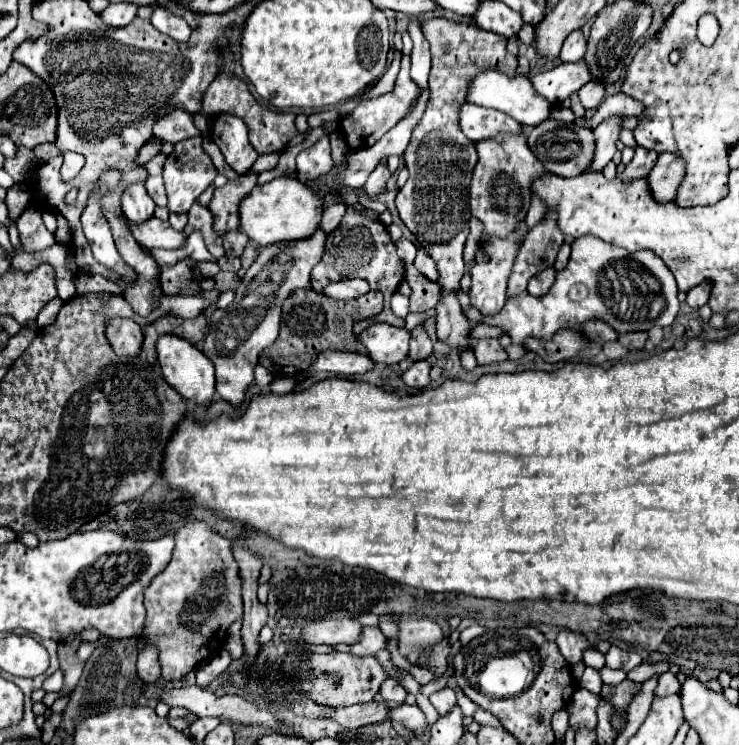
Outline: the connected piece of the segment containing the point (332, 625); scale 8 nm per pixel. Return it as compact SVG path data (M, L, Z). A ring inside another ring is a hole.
M350 617L344 619L320 619L310 621L302 629L302 639L312 645L354 645L362 625Z

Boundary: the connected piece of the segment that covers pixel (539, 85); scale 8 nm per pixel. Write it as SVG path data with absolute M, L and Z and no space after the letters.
M584 59L576 63L560 63L548 71L540 71L532 77L534 89L546 97L548 101L562 103L572 93L576 93L582 85L592 81L592 73Z

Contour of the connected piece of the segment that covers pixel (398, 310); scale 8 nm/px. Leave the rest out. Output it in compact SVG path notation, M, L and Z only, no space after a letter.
M396 293L392 297L392 311L398 315L398 317L406 317L408 315L408 297L402 295L402 293Z

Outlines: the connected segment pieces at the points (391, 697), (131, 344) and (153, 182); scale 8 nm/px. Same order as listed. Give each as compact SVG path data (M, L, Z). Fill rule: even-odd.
M386 679L384 683L382 683L382 687L380 687L380 695L382 695L382 699L386 699L386 701L390 701L390 703L398 703L398 705L403 704L406 699L406 689L404 687L400 687L394 679Z
M108 319L106 323L106 337L116 355L138 355L140 345L144 341L142 327L132 319Z
M148 177L146 189L158 207L166 207L166 191L164 191L162 177Z

